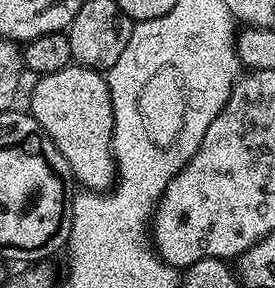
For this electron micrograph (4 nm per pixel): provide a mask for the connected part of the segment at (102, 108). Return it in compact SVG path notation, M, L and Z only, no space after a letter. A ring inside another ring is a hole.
M72 65L57 73L40 75L34 82L29 114L38 121L53 145L57 145L61 157L69 161L76 184L88 191L108 190L114 184L117 172L113 150L113 101L106 78L88 67Z

